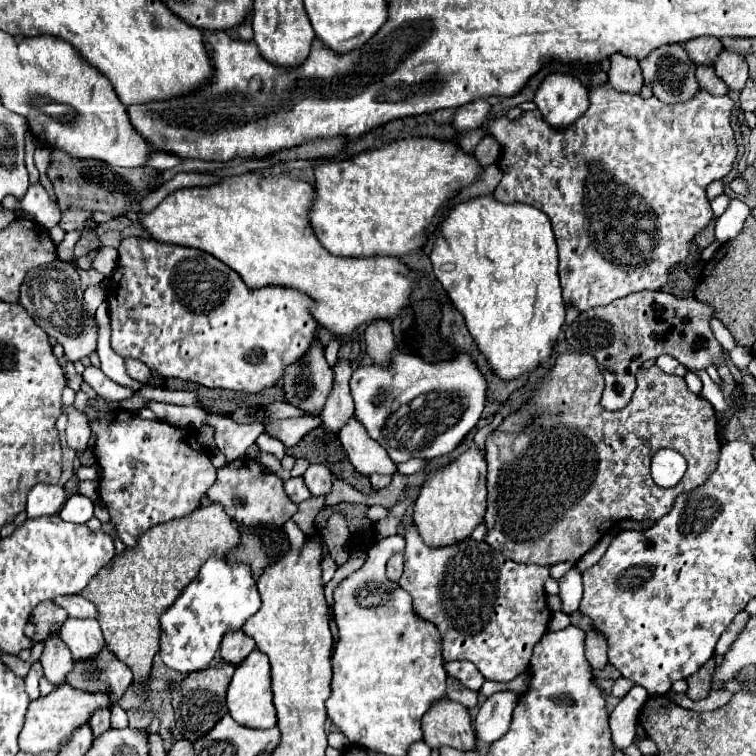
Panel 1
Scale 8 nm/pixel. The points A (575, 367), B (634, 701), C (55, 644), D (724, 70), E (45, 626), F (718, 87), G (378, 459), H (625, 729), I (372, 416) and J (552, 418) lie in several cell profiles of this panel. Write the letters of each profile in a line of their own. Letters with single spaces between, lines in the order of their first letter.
A J
B H
C
D
E
F
G
I

